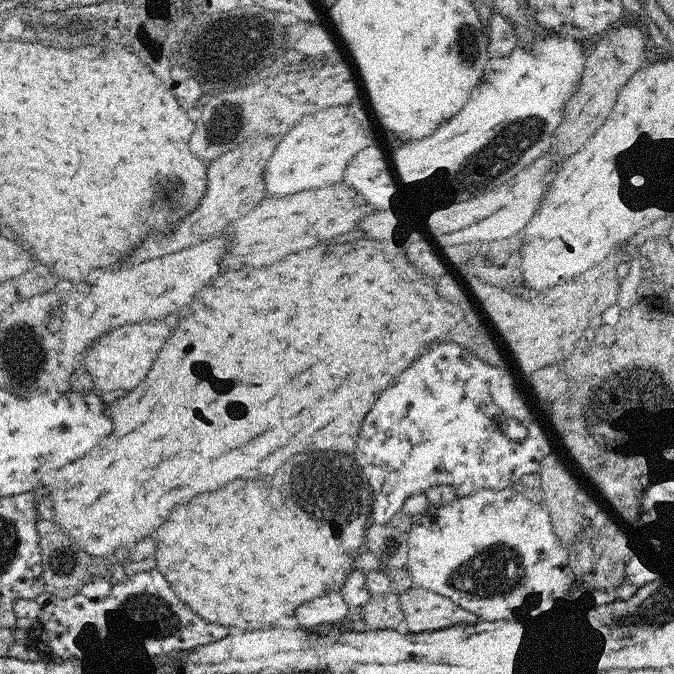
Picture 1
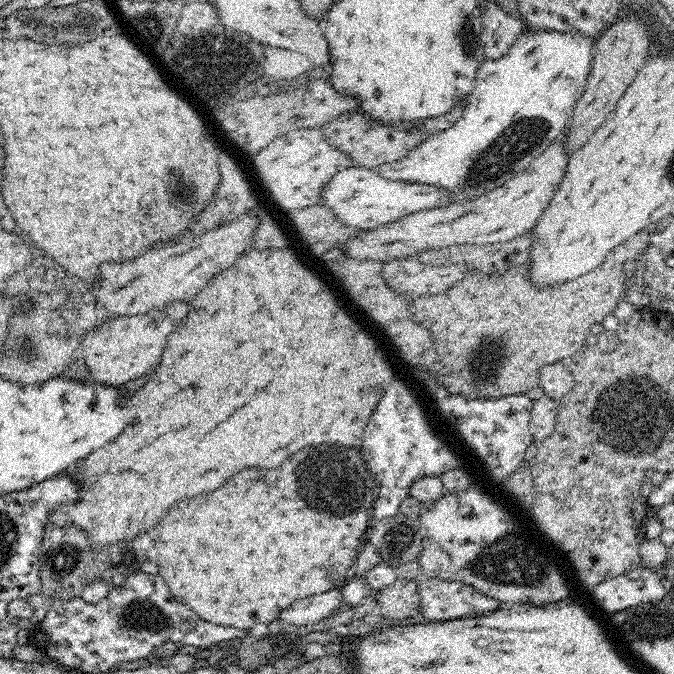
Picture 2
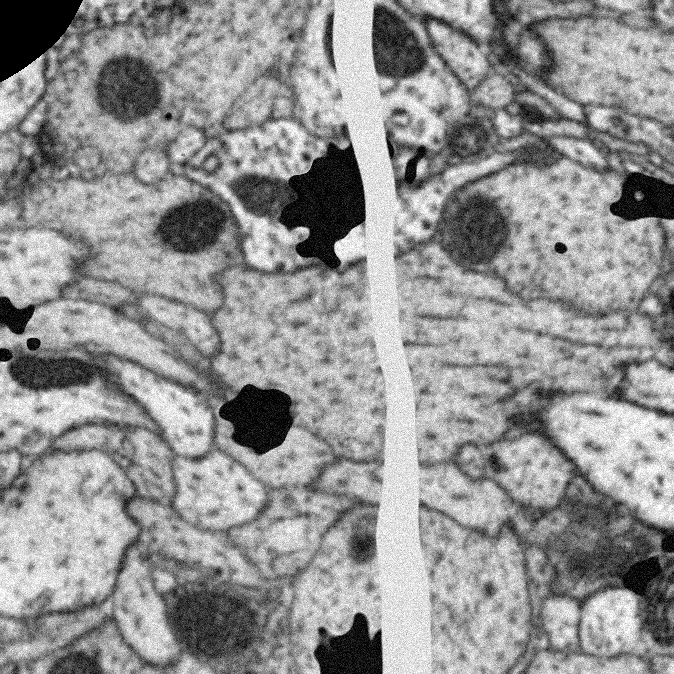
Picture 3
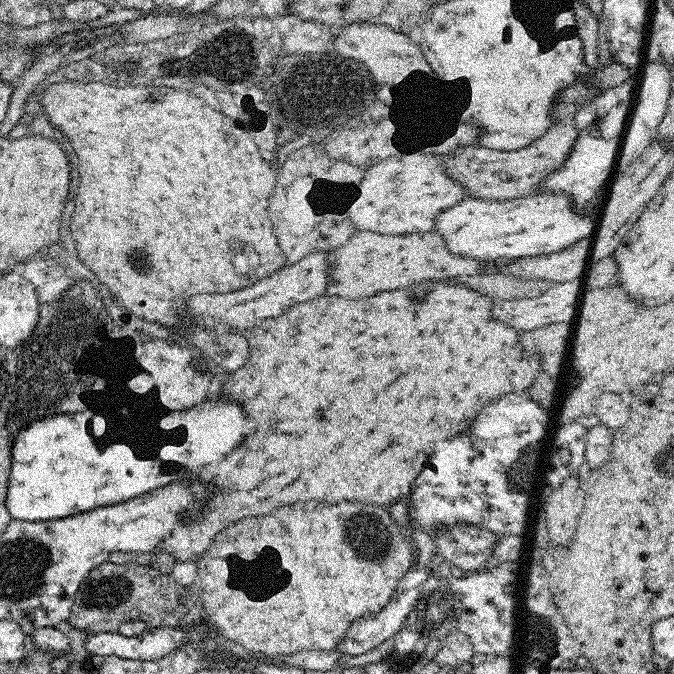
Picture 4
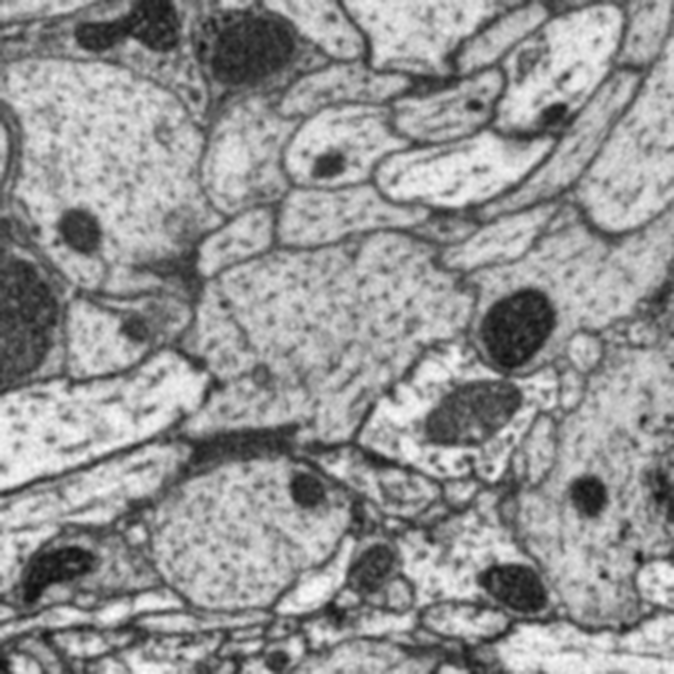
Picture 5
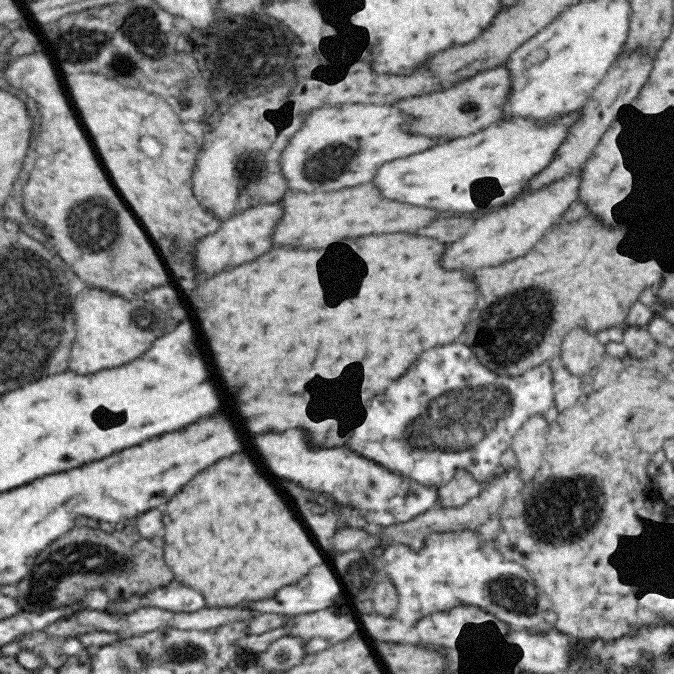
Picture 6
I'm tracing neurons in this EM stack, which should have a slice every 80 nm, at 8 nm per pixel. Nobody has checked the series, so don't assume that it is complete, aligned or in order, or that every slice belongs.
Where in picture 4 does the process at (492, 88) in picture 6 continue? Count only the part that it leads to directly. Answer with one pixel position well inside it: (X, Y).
(488, 175)

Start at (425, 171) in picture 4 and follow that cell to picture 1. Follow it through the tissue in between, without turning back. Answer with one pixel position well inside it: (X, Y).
(315, 152)

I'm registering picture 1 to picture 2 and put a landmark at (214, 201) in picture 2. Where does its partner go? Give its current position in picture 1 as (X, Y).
(205, 211)

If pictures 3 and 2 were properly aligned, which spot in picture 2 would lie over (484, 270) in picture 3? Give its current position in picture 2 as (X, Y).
(298, 456)

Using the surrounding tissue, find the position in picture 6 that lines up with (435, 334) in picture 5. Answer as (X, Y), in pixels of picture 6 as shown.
(426, 339)

